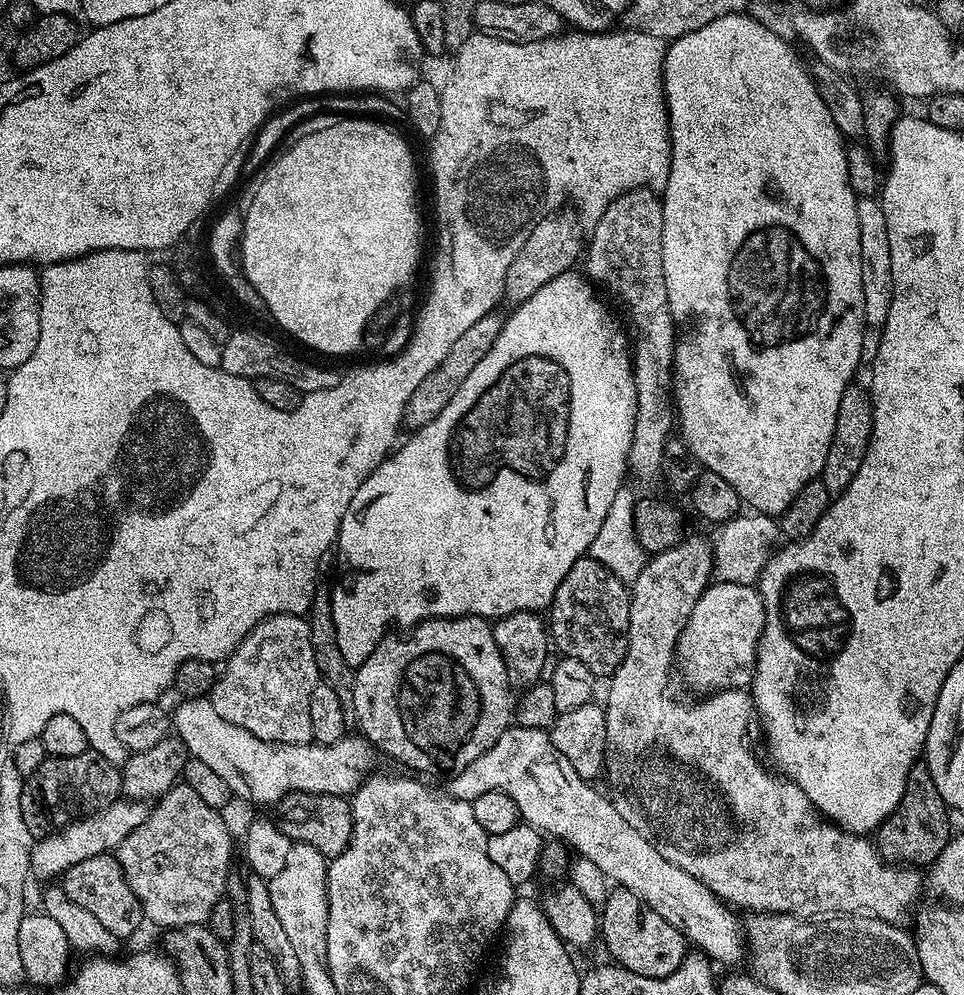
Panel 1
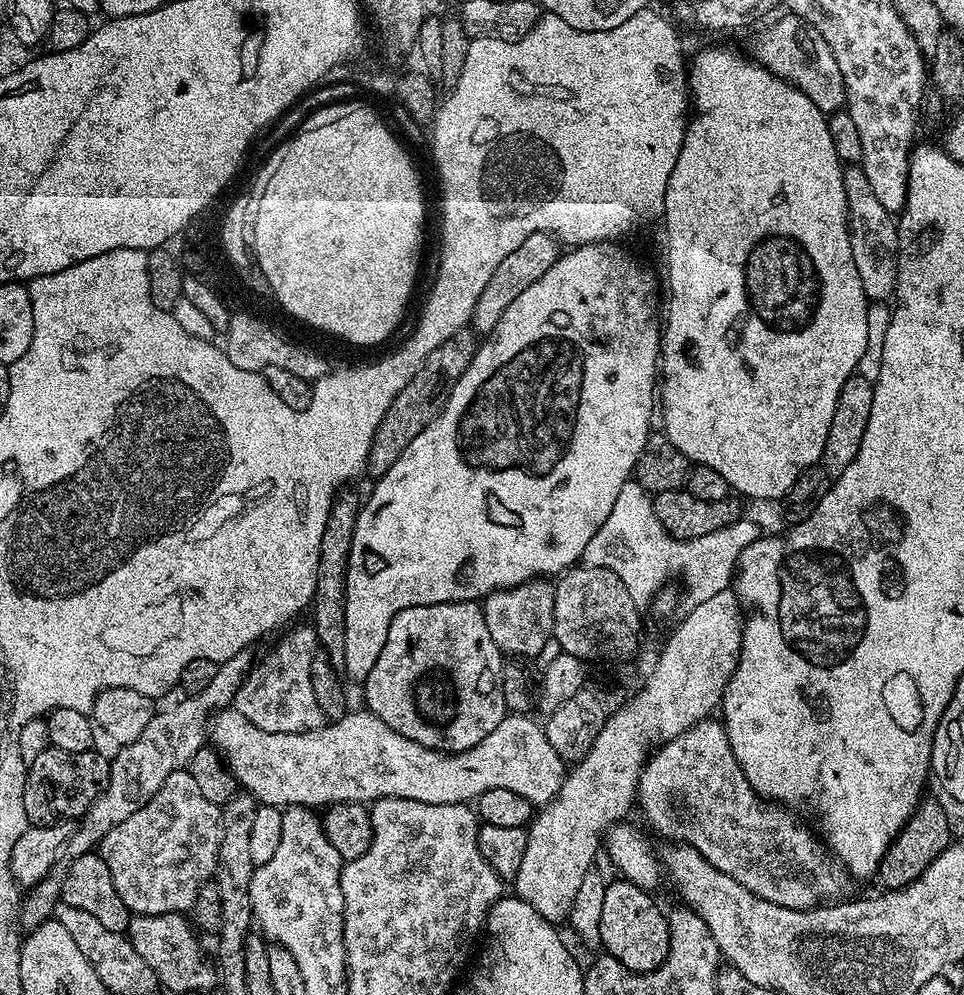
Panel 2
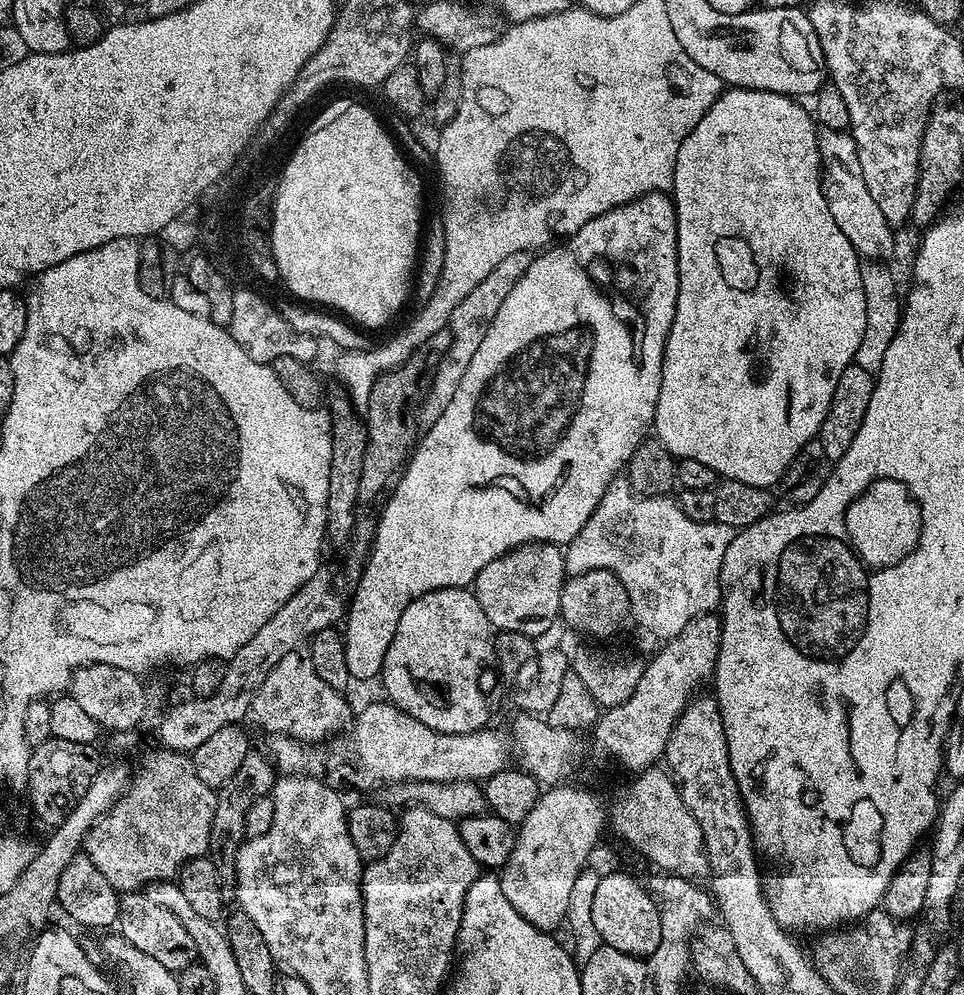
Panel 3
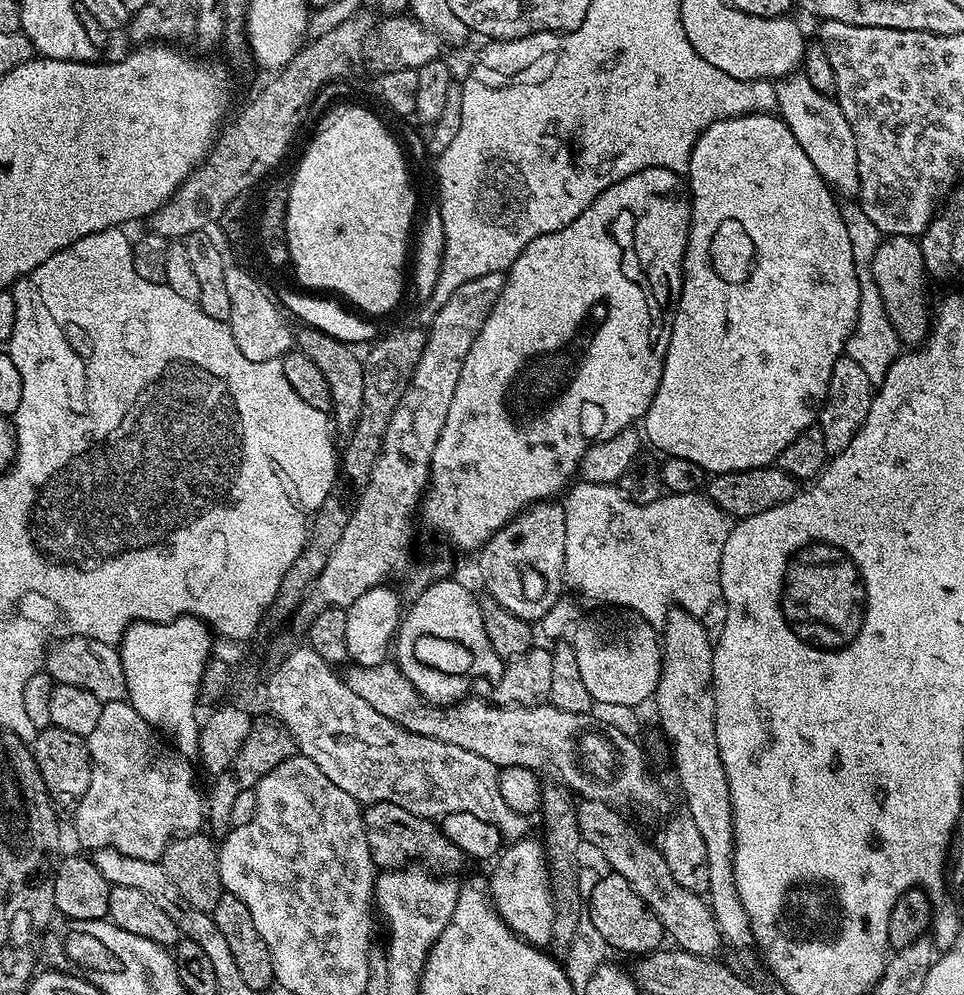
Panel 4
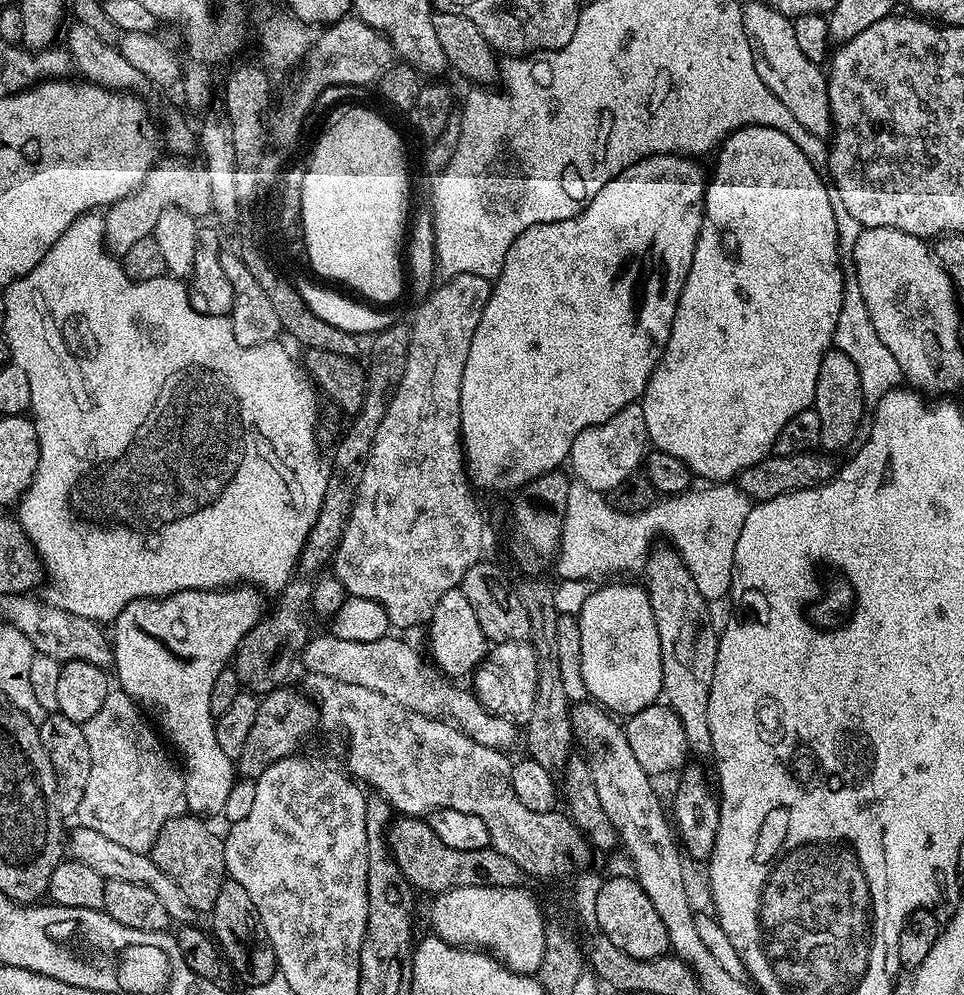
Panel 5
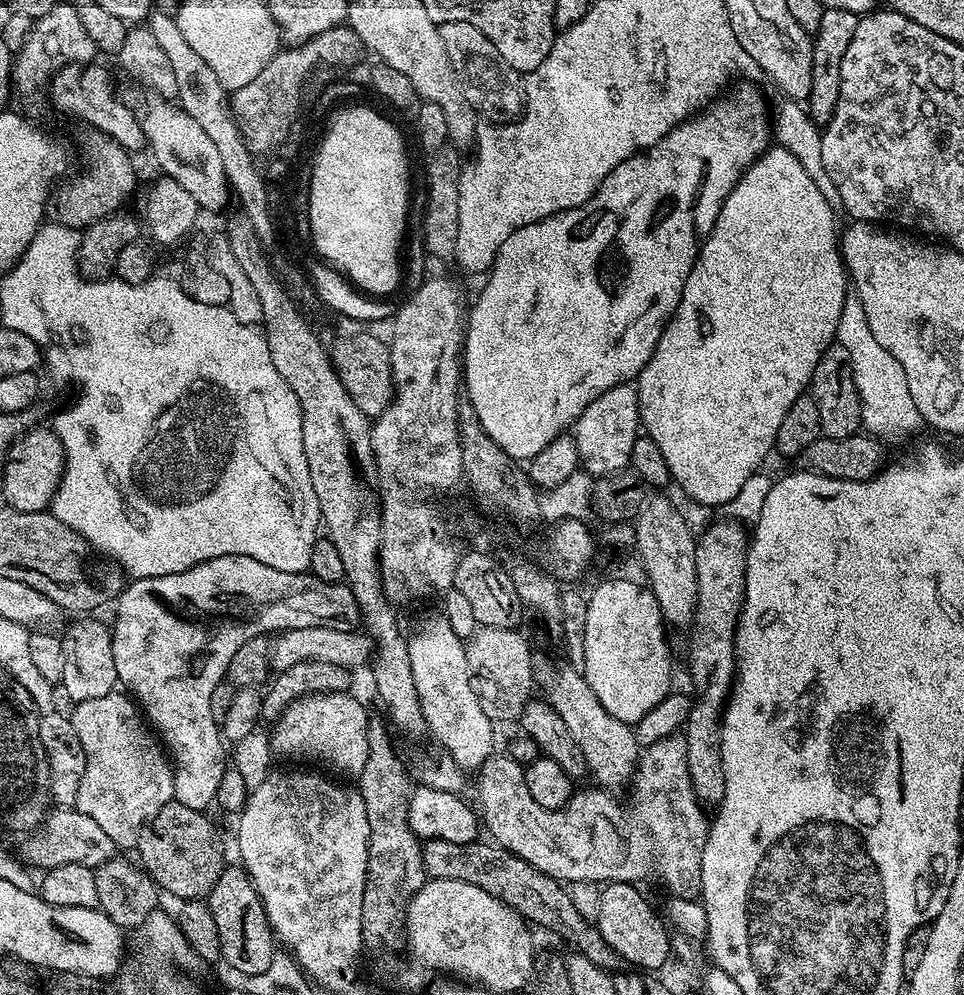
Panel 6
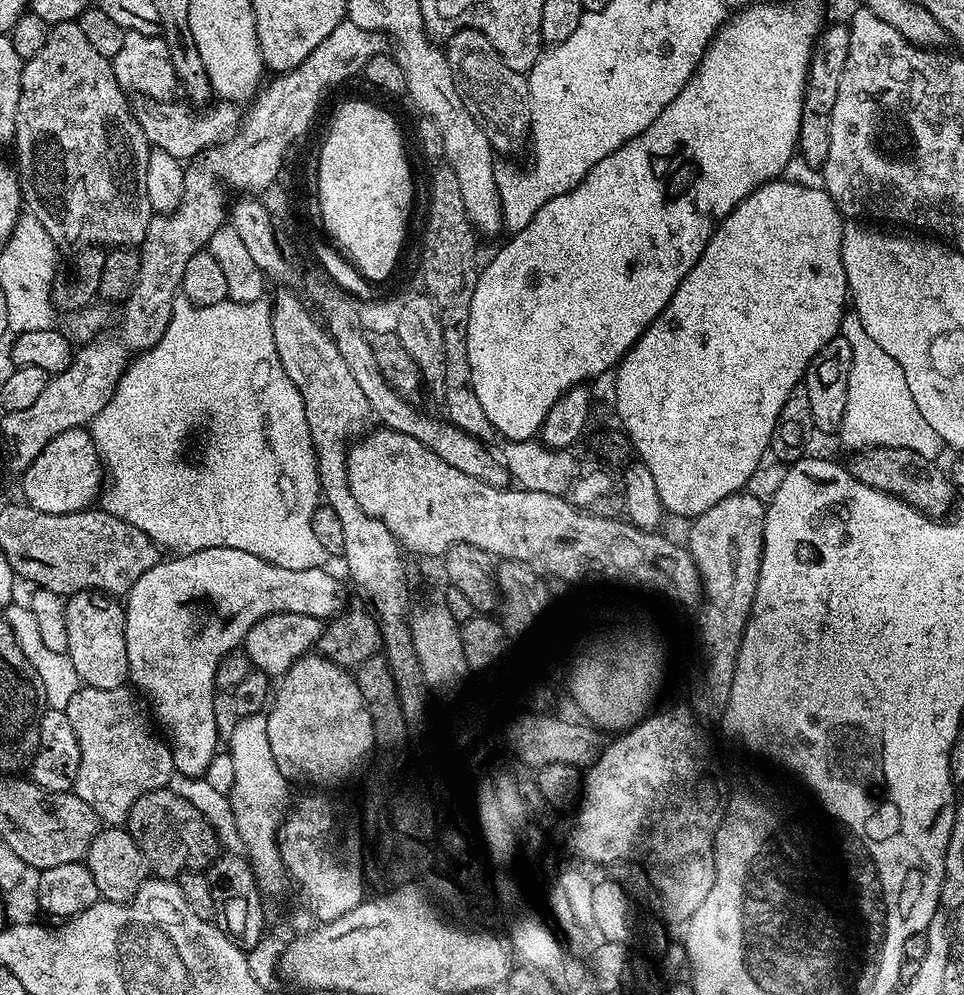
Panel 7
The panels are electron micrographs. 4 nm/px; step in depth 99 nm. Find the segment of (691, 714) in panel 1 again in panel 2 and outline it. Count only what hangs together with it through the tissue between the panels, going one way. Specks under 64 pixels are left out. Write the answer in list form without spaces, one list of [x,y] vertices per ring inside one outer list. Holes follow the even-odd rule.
[[[719,719],[699,720],[678,738],[659,745],[649,755],[640,775],[638,808],[644,811],[648,824],[668,842],[689,844],[710,866],[728,874],[750,894],[766,902],[787,908],[814,908],[825,902],[836,902],[847,897],[850,877],[847,868],[828,851],[823,839],[791,816],[787,807],[765,802],[746,782],[746,774],[738,766],[738,758],[728,745],[728,735]]]

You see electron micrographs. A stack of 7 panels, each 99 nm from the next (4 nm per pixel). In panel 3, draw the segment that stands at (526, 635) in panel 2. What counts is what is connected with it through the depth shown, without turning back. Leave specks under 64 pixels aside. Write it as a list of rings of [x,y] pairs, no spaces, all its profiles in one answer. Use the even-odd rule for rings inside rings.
[[[526,544],[511,548],[490,566],[484,566],[474,581],[474,591],[482,614],[496,632],[513,632],[536,637],[560,619],[562,586],[566,579],[564,554],[555,544]]]

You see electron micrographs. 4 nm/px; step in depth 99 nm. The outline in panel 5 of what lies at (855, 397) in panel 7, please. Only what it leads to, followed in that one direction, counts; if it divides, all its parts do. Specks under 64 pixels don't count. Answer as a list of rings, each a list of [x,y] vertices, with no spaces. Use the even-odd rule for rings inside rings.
[[[854,282],[844,285],[842,310],[838,310],[838,326],[834,326],[832,342],[835,351],[846,354],[854,366],[858,366],[858,378],[862,378],[862,394],[865,401],[880,400],[887,392],[901,387],[902,373],[898,366],[898,358],[886,350],[882,338],[878,338],[878,330],[874,330],[874,322],[870,322],[870,310],[866,310],[866,298],[862,298],[862,290]]]

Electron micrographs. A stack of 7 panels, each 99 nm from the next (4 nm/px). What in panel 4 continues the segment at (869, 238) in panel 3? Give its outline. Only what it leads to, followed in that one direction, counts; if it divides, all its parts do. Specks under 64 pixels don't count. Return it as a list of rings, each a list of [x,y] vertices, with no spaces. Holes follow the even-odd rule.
[[[803,74],[785,76],[775,81],[775,85],[778,115],[786,122],[790,134],[798,138],[798,146],[806,150],[806,158],[814,162],[814,170],[818,170],[833,193],[844,195],[844,198],[855,197],[860,190],[858,146],[854,142],[854,130],[850,130],[850,122],[846,122],[846,114],[842,114],[839,102],[816,90]]]

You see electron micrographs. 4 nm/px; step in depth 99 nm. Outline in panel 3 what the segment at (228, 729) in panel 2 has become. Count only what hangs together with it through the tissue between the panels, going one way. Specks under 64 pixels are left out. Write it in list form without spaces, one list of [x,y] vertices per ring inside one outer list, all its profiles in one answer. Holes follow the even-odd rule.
[[[383,703],[368,704],[361,712],[359,709],[346,735],[333,739],[336,741],[329,746],[328,752],[323,752],[320,746],[302,744],[290,736],[272,734],[267,737],[267,755],[274,758],[277,773],[326,777],[327,783],[332,786],[340,786],[343,780],[348,784],[379,786],[403,784],[406,780],[425,780],[439,784],[449,784],[455,780],[483,782],[501,772],[509,763],[509,741],[491,732],[491,727],[485,726],[479,732],[467,732],[465,736],[442,734],[422,726],[422,722],[410,718],[410,714],[395,704]]]

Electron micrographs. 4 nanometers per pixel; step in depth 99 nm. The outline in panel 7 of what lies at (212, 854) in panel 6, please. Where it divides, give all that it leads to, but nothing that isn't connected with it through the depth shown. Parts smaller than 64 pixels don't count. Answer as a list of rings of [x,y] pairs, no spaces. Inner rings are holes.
[[[169,787],[150,790],[135,800],[126,827],[148,859],[151,871],[161,880],[176,880],[183,872],[204,872],[221,851],[210,822]]]

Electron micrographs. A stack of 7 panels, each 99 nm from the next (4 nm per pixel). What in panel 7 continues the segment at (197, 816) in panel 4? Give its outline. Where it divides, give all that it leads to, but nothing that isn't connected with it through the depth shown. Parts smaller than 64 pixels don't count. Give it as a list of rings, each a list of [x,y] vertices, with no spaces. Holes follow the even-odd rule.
[[[81,686],[66,709],[80,747],[74,791],[108,826],[123,825],[135,800],[150,790],[169,787],[174,775],[172,749],[158,735],[141,701],[128,691],[127,687],[102,690]]]

